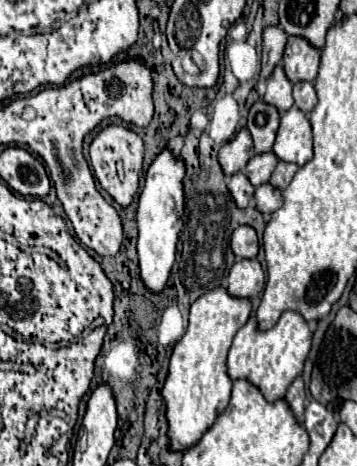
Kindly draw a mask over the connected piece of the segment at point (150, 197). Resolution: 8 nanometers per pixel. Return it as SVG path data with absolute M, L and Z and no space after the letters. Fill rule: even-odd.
M164 147L156 159L150 163L144 179L144 187L138 199L138 259L140 259L140 277L150 291L162 291L170 269L176 257L178 233L182 229L184 217L184 175L186 165L180 157L176 157L168 147Z

